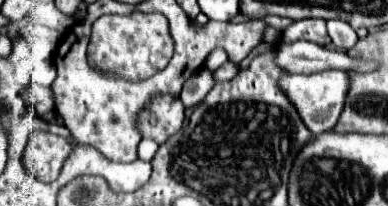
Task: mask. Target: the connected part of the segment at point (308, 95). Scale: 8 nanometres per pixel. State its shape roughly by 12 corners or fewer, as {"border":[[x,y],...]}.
{"border":[[347,72],[289,74],[281,86],[313,134],[333,130]]}

